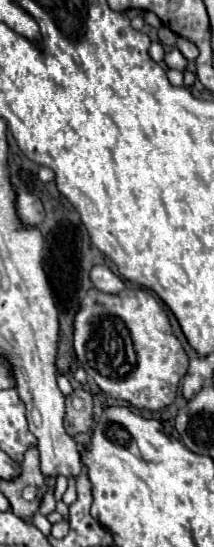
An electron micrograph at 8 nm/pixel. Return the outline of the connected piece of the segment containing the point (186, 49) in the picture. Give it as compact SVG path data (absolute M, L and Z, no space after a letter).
M178 39L178 43L176 43L176 47L180 49L180 53L190 61L190 63L194 63L196 61L196 57L198 57L198 49L196 49L196 45L194 43L190 43L188 39Z

